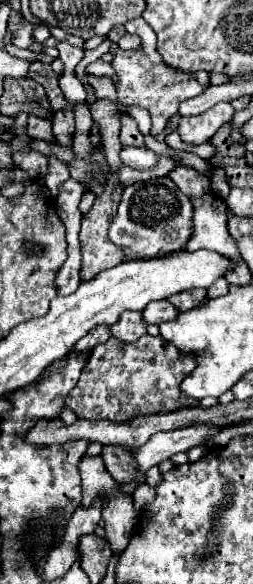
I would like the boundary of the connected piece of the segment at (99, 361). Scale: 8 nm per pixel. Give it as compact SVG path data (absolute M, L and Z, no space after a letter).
M146 334L136 344L120 344L120 340L110 338L92 348L78 384L66 398L66 406L72 408L78 418L114 422L132 420L134 416L174 412L184 406L198 406L198 400L178 402L180 382L194 368L196 362L192 356L180 356L180 352L160 336Z

